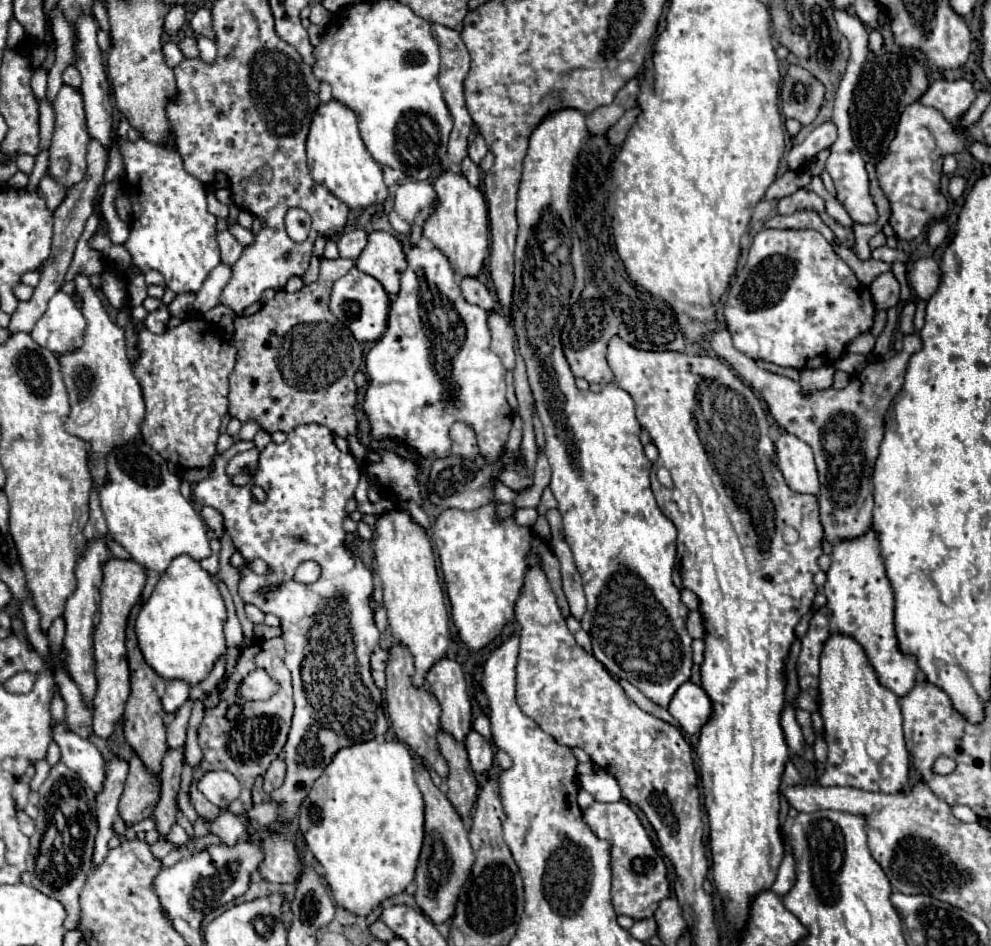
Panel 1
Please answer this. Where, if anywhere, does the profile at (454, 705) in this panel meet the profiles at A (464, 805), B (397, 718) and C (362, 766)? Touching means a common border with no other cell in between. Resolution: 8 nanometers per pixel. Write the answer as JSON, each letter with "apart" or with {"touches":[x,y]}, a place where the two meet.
{"A":{"touches":[451,736]},"B":{"touches":[437,703]},"C":"apart"}

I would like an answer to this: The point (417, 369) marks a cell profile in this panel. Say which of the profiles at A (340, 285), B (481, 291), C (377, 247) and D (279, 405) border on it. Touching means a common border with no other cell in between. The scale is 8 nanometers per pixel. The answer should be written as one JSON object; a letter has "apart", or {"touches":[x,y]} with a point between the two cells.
{"A":{"touches":[386,323]},"B":{"touches":[459,287]},"C":{"touches":[402,273]},"D":{"touches":[363,360]}}

